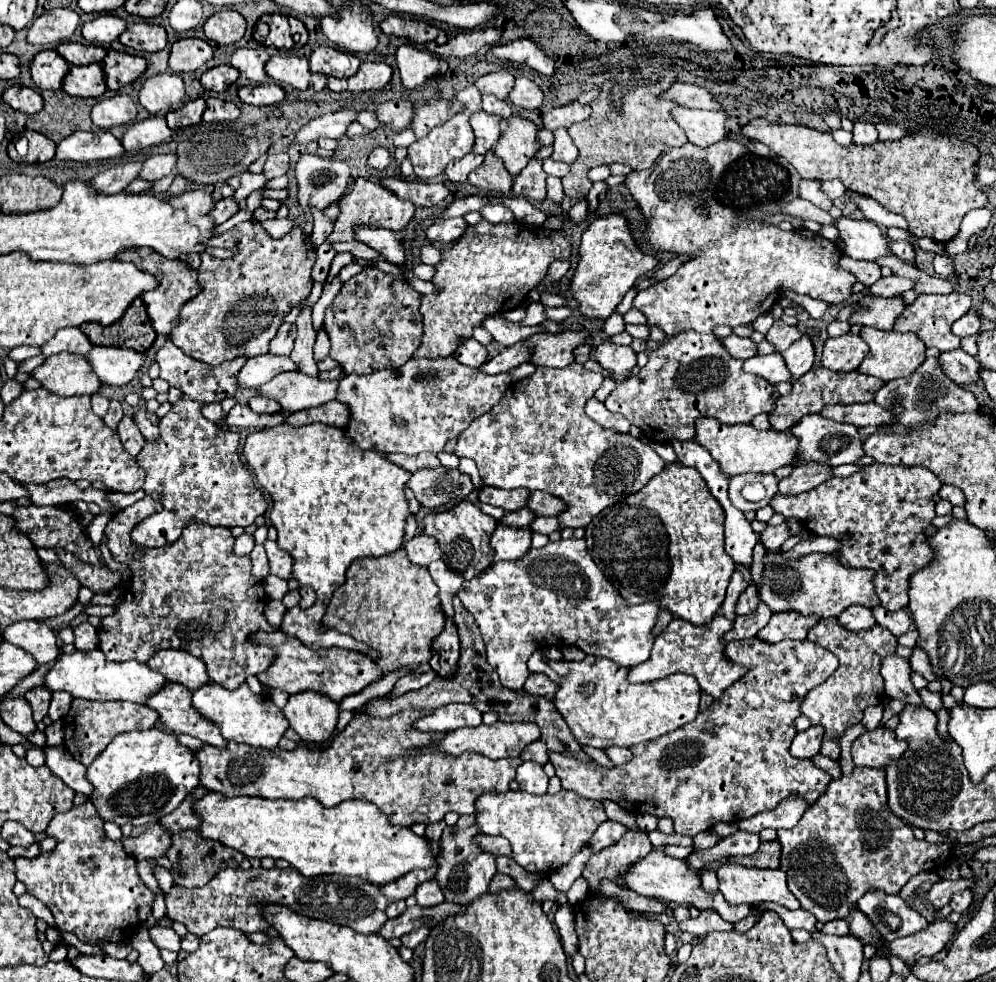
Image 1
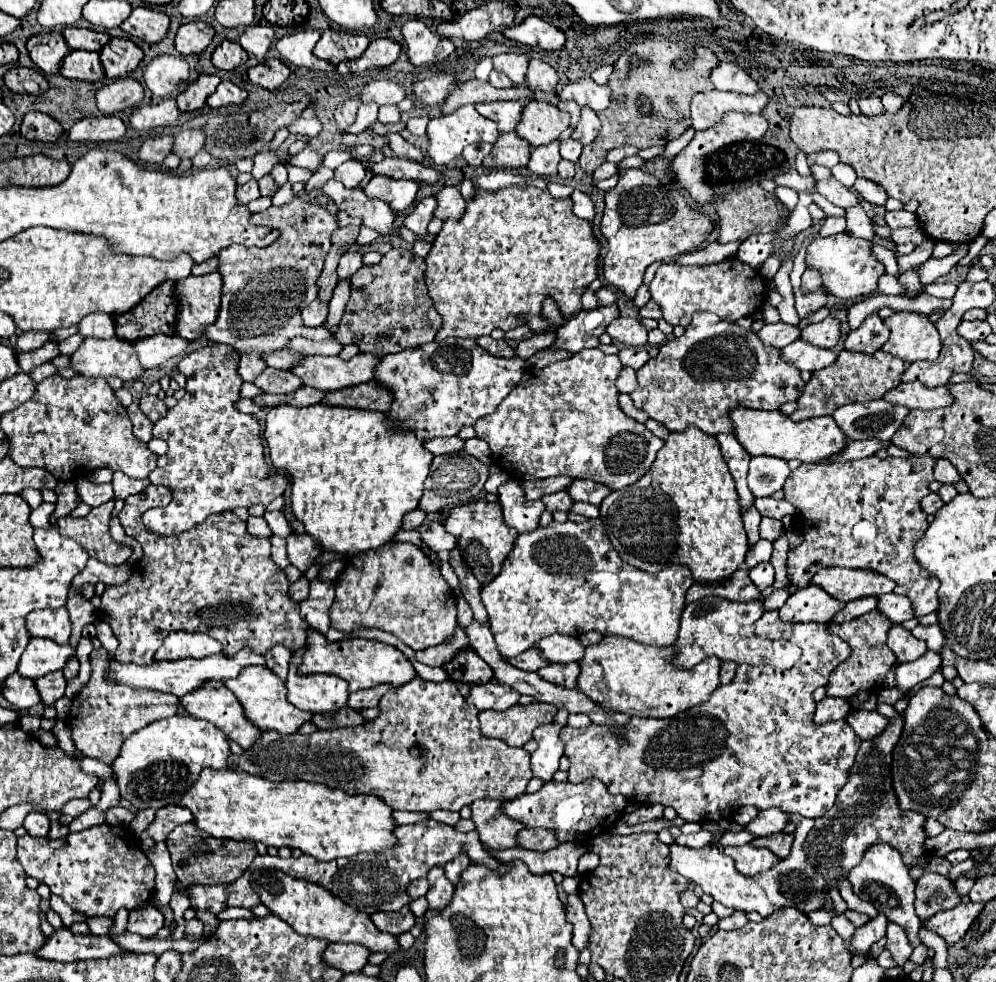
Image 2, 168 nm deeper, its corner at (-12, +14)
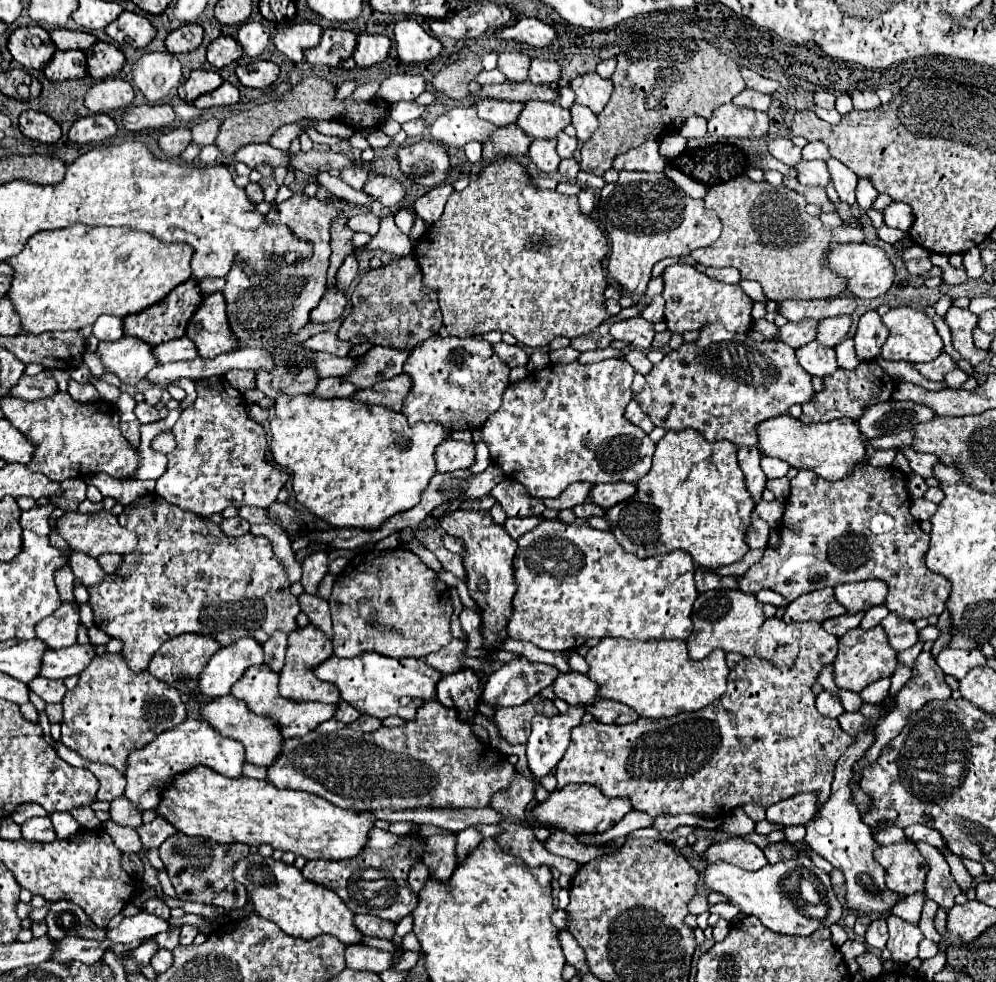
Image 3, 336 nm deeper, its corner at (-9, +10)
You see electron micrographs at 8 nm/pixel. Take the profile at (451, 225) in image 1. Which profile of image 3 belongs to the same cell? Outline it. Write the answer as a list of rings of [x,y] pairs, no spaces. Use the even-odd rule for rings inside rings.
[[[442,184],[442,186],[438,186],[438,188],[432,188],[428,194],[420,196],[420,198],[414,202],[416,214],[418,214],[424,222],[428,222],[428,224],[436,222],[436,220],[442,216],[444,204],[446,204],[446,200],[448,200],[448,196],[450,196],[452,192],[454,192],[454,188],[452,188],[450,184]]]

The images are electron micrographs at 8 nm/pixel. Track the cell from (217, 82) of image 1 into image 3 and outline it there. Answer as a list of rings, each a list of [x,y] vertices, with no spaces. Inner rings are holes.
[[[218,36],[208,44],[208,62],[218,70],[236,62],[240,56],[242,56],[242,48],[232,36]]]

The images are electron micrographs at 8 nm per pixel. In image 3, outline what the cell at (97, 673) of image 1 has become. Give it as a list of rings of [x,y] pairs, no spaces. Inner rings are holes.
[[[240,638],[238,642],[220,648],[200,674],[200,694],[202,696],[226,696],[234,682],[256,664],[264,664],[262,644],[252,638]]]

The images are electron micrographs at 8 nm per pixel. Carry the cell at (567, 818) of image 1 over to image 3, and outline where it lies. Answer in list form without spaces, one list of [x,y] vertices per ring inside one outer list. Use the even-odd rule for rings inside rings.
[[[568,784],[562,790],[556,790],[550,794],[550,798],[542,804],[536,804],[532,810],[532,818],[538,822],[556,824],[564,832],[606,832],[612,826],[616,826],[628,812],[632,810],[632,804],[628,798],[606,798],[600,794],[600,790],[594,790],[594,786],[576,786]]]

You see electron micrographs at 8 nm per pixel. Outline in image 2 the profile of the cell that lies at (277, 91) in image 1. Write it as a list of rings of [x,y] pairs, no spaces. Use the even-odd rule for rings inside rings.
[[[269,58],[269,60],[263,60],[257,66],[249,68],[247,76],[253,84],[267,88],[267,90],[275,90],[289,78],[289,68],[281,60]]]

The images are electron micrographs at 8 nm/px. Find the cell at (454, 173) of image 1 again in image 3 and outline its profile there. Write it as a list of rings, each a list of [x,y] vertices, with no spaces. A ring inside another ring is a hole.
[[[468,142],[464,146],[464,152],[466,152],[466,158],[470,162],[478,162],[482,158],[482,144],[480,142]]]

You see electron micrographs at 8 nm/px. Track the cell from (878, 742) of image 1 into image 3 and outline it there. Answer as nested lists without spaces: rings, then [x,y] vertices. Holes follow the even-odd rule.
[[[844,712],[844,714],[838,718],[838,722],[842,722],[842,730],[844,730],[846,734],[854,736],[854,734],[858,734],[858,732],[862,730],[864,716],[862,716],[860,712],[854,712],[854,714],[850,714],[850,712]]]

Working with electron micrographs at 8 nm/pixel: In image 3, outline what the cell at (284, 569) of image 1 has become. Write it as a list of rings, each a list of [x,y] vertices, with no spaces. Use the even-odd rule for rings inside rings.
[[[316,552],[302,564],[302,586],[306,594],[318,594],[318,586],[322,578],[328,574],[328,556],[324,552]]]

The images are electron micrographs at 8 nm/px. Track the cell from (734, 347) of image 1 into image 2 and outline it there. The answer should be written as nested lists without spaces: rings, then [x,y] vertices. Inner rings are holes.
[[[783,322],[777,324],[765,324],[759,332],[755,332],[757,338],[765,344],[765,346],[775,346],[775,348],[783,348],[787,344],[791,344],[793,340],[799,338],[799,328],[797,326],[789,326]]]

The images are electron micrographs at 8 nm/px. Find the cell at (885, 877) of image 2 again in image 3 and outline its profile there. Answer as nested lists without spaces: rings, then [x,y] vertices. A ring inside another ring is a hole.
[[[886,696],[880,704],[880,714],[866,718],[864,722],[864,730],[858,732],[854,736],[854,744],[844,752],[844,756],[840,758],[840,762],[836,764],[836,772],[834,772],[834,782],[832,782],[832,794],[826,802],[826,806],[822,806],[820,810],[820,818],[814,818],[812,822],[806,824],[806,844],[820,854],[822,858],[826,858],[834,868],[840,868],[844,878],[846,878],[846,900],[848,906],[852,910],[860,910],[860,912],[888,912],[892,910],[892,906],[902,898],[900,894],[892,894],[892,890],[886,888],[884,884],[884,868],[874,860],[874,848],[878,846],[872,838],[872,830],[868,830],[868,826],[864,826],[858,806],[854,804],[852,798],[852,778],[854,778],[854,764],[860,762],[860,758],[864,758],[864,754],[870,750],[872,742],[874,742],[874,728],[876,722],[886,716],[888,712],[892,712],[894,706],[894,696]]]

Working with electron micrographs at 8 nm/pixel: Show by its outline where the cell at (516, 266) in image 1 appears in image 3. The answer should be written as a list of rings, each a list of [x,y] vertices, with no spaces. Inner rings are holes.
[[[500,158],[492,164],[488,164],[476,180],[472,180],[468,184],[466,190],[462,192],[454,192],[444,208],[444,214],[440,216],[438,222],[430,224],[428,230],[418,238],[418,244],[414,246],[412,256],[416,258],[420,270],[422,270],[422,282],[428,288],[436,288],[438,292],[438,302],[440,302],[440,310],[444,316],[444,324],[440,328],[440,336],[458,336],[458,338],[466,338],[466,336],[480,336],[484,332],[496,330],[496,332],[510,332],[520,344],[530,346],[530,348],[542,348],[548,346],[554,338],[558,336],[566,336],[566,338],[576,338],[582,334],[588,334],[590,330],[594,330],[598,324],[602,324],[604,320],[610,318],[610,314],[606,312],[606,298],[604,298],[604,290],[608,288],[608,280],[604,276],[602,270],[602,260],[608,252],[608,242],[606,236],[602,234],[602,230],[598,228],[598,224],[580,212],[578,208],[578,198],[576,196],[564,196],[558,194],[556,190],[540,190],[538,186],[534,186],[530,182],[530,174],[526,172],[526,166],[522,166],[520,162],[512,160],[512,158]]]

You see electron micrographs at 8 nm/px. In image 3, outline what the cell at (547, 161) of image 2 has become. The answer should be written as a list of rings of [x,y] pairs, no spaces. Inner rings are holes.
[[[536,138],[530,144],[528,156],[542,172],[556,172],[558,170],[560,156],[556,152],[556,140],[554,138]]]

